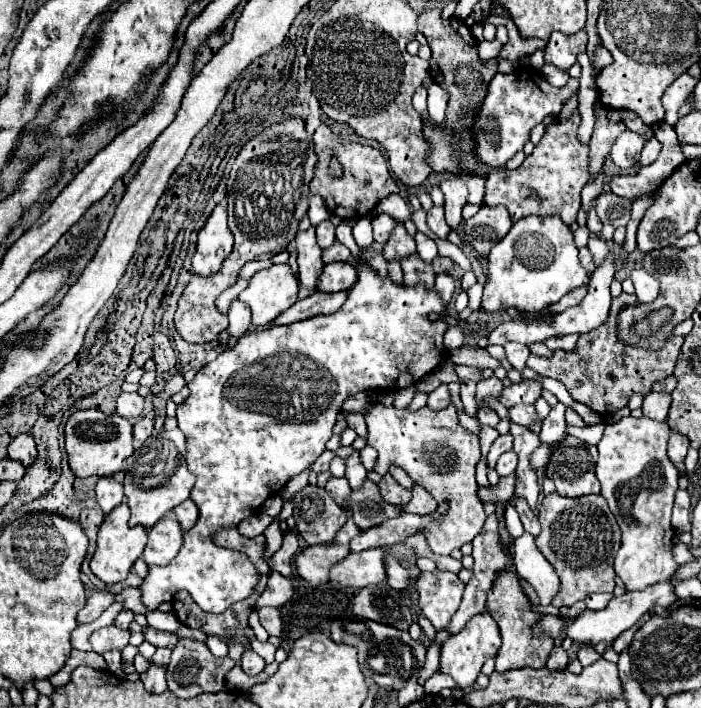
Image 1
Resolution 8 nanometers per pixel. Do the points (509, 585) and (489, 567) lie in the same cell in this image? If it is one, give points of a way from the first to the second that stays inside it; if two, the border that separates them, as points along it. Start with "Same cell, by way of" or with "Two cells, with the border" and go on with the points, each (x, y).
Two cells, with the border (486, 610), (487, 595), (489, 589), (493, 586), (493, 581), (513, 560)

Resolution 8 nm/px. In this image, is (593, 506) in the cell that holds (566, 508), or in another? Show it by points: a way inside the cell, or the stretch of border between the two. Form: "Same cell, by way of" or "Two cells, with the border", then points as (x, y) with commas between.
Same cell, by way of (588, 513)

